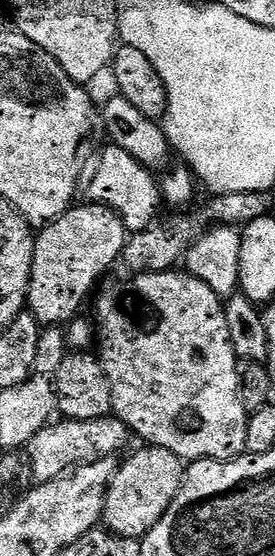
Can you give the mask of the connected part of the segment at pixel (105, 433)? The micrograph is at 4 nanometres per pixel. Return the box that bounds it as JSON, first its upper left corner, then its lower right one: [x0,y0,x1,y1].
[26,415,133,483]

